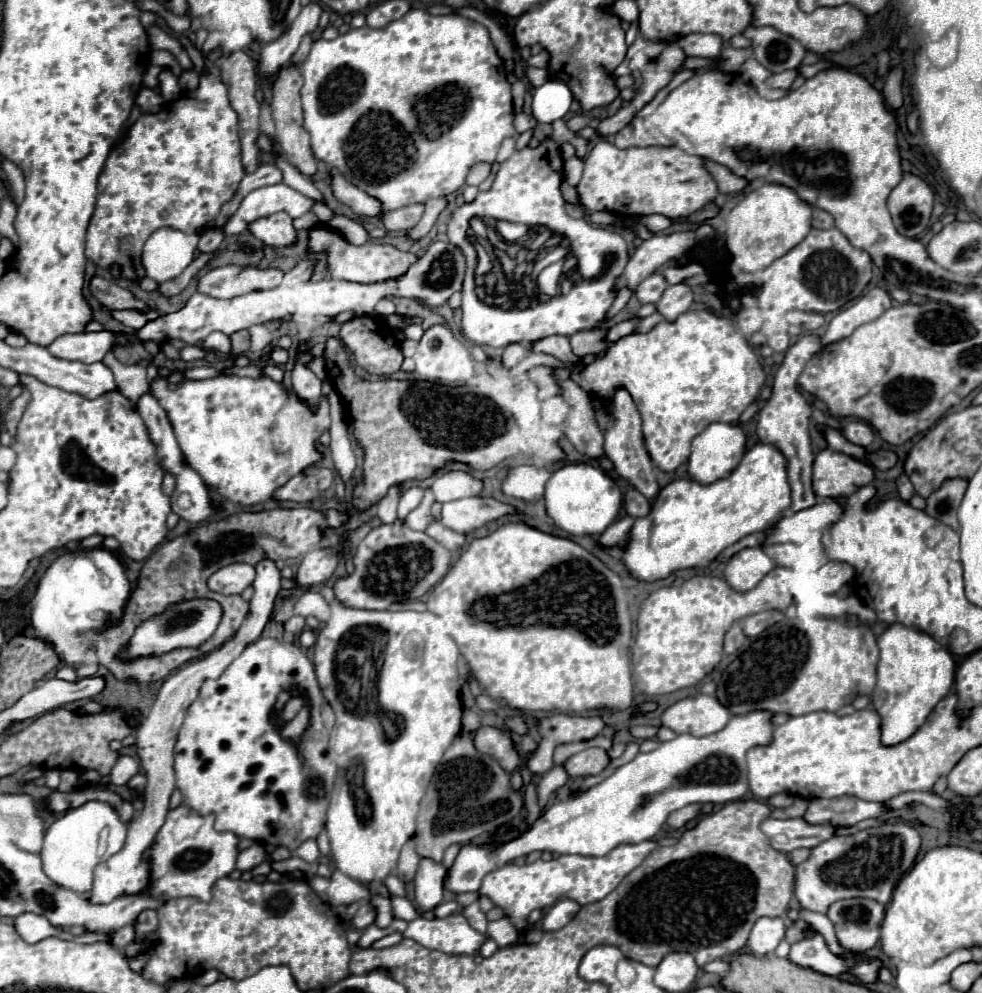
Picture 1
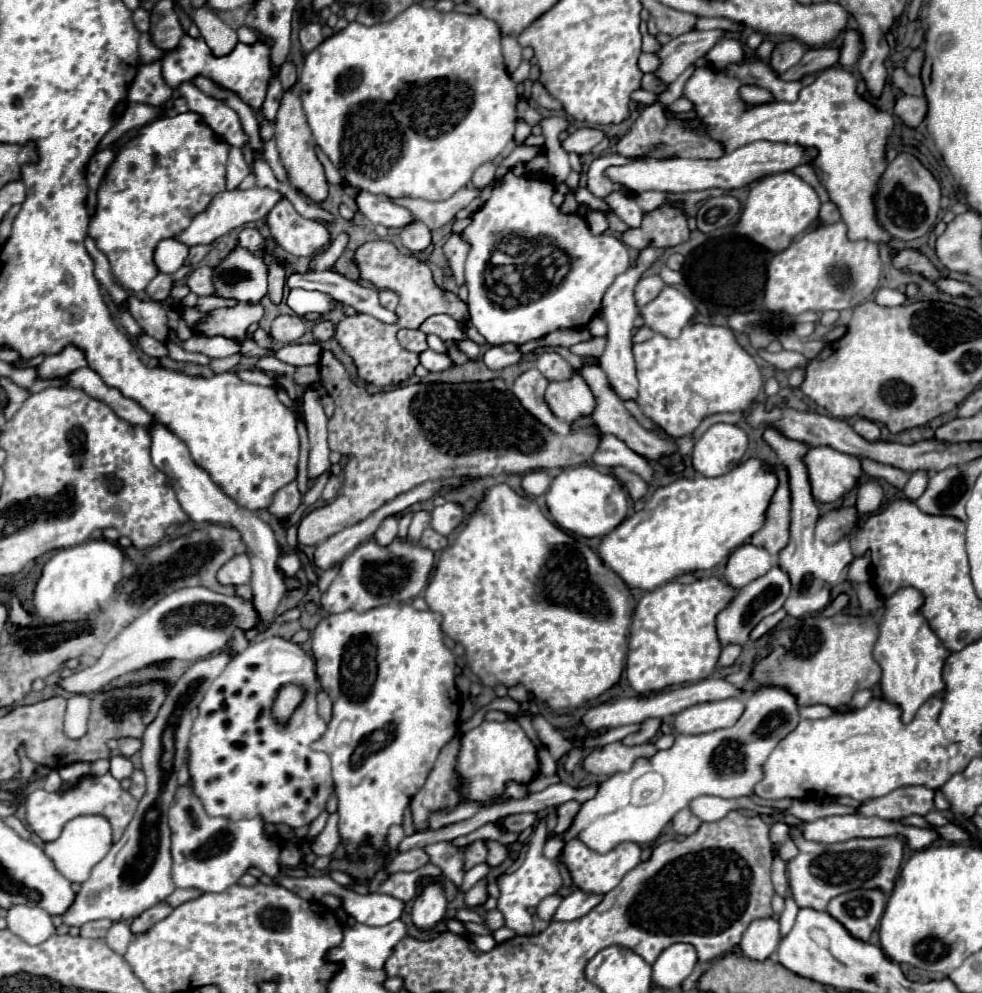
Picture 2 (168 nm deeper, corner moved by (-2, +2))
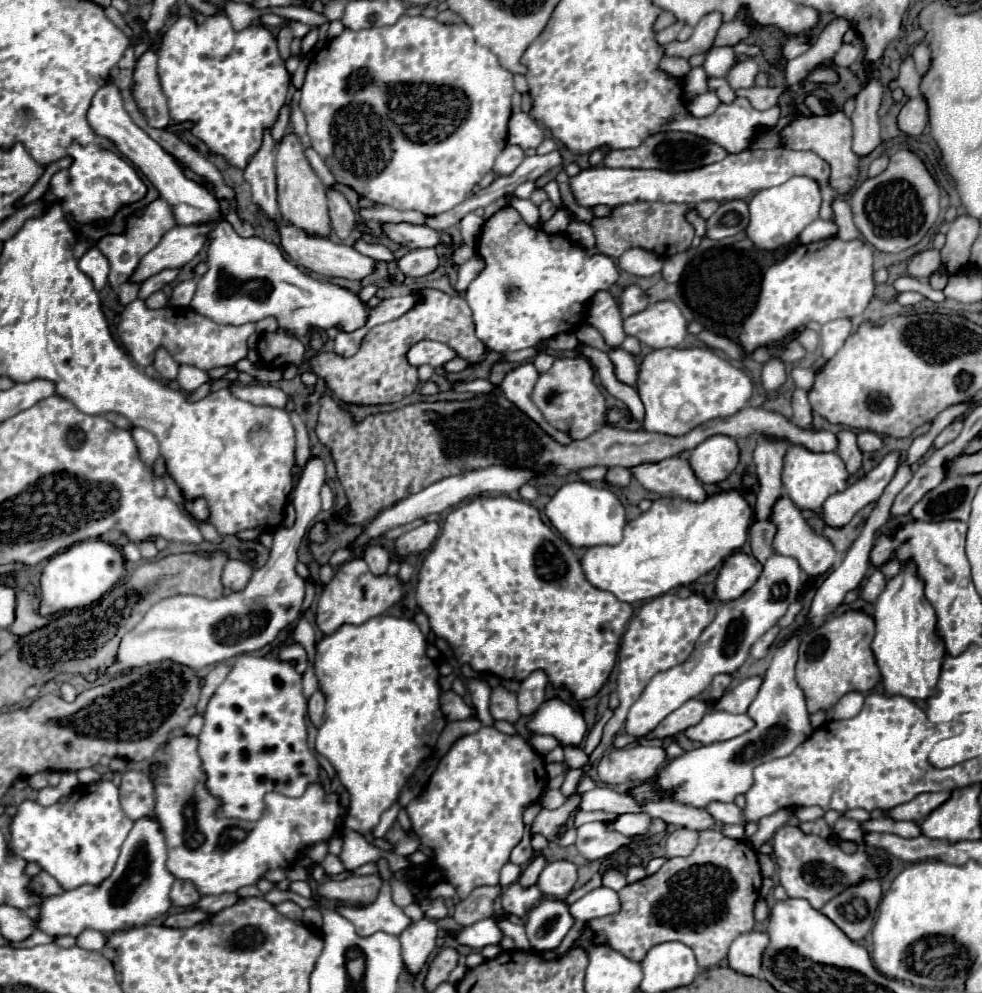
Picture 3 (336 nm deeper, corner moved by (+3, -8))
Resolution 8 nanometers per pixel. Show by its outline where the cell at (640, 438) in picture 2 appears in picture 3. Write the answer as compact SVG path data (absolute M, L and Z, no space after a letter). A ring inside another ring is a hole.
M668 458L658 464L640 464L630 470L634 478L650 492L662 496L682 496L692 502L706 500L704 484L694 476L686 458Z

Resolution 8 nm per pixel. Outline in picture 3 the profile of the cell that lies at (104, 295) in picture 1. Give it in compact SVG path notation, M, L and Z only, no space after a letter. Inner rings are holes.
M160 348L156 352L154 368L160 374L160 378L164 378L164 380L176 380L176 376L178 376L178 364L174 362L174 358L164 348Z

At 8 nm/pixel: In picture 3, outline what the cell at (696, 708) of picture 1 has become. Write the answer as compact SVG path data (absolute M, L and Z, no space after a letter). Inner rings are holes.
M712 710L702 718L700 724L688 728L686 736L702 744L712 744L736 738L748 732L750 728L754 728L754 720L750 720L748 714L730 714L722 710Z

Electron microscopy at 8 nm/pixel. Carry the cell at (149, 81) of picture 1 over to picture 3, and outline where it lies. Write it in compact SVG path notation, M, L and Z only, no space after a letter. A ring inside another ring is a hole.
M182 16L158 44L158 78L162 92L168 98L168 110L174 122L192 122L190 132L202 140L210 152L220 154L230 166L246 168L252 154L262 146L266 128L272 128L278 120L280 108L286 102L290 72L280 58L276 38L264 26L248 26L236 32L226 16L206 18L202 24L194 16Z

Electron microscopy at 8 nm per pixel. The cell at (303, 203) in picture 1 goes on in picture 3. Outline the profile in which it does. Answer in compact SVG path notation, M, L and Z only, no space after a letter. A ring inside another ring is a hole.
M174 226L162 236L162 240L140 260L138 268L130 276L130 282L142 284L150 276L168 270L180 268L190 262L208 240L212 226Z

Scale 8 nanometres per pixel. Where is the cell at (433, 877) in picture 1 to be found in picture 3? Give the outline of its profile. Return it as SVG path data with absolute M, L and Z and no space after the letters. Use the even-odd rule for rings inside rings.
M428 918L414 922L410 928L406 928L400 934L402 962L408 974L416 976L422 970L430 952L436 948L436 934L438 934L438 926L434 920Z

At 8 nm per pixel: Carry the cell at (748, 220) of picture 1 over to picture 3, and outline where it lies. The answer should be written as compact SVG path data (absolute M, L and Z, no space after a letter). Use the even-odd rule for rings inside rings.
M794 176L780 186L760 190L750 200L750 224L746 228L746 234L758 248L764 250L776 250L778 246L786 246L796 240L810 222L818 220L820 202L820 186L808 176Z

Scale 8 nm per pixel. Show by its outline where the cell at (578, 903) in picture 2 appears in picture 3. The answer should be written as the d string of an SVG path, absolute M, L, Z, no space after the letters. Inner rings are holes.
M600 886L592 892L588 892L584 898L576 900L570 906L570 912L576 920L588 922L594 918L602 918L602 916L610 916L614 912L620 910L620 898L612 888Z

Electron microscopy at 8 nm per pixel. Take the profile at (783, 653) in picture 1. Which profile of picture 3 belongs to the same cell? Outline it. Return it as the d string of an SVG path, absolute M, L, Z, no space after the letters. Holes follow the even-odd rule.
M848 610L840 616L828 618L828 622L800 642L800 658L796 664L796 682L806 696L810 714L832 708L844 694L858 690L862 694L874 690L880 680L880 670L872 654L874 618L862 610Z

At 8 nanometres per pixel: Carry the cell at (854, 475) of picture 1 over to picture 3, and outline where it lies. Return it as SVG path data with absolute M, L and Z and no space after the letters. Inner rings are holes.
M792 444L788 448L782 466L782 490L800 510L818 512L824 500L830 494L844 490L846 484L848 484L848 472L842 458L836 452L810 452L800 444Z

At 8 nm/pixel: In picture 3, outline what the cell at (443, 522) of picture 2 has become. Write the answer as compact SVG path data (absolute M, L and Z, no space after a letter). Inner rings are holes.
M426 522L394 540L394 550L398 556L412 556L428 550L436 536L438 536L438 524L436 522Z

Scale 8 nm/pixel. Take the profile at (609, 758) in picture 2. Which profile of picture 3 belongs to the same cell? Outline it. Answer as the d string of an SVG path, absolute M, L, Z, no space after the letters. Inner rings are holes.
M654 746L612 750L596 766L598 780L606 784L622 784L630 780L646 782L658 774L666 760L666 750Z

